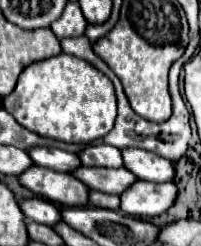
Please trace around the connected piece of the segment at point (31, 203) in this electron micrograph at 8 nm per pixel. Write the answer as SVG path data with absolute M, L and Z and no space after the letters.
M32 197L32 199L20 199L20 209L24 211L26 219L32 219L36 223L44 223L44 225L54 225L60 221L60 209L40 197Z

